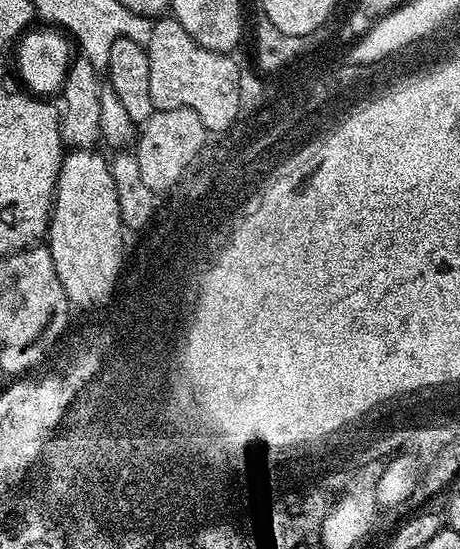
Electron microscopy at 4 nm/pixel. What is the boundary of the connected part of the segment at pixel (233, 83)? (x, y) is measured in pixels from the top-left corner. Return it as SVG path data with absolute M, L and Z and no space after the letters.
M174 18L156 19L145 47L149 58L149 94L156 110L193 110L208 133L228 133L231 117L237 118L240 65L231 61L228 53L214 52L198 44Z

